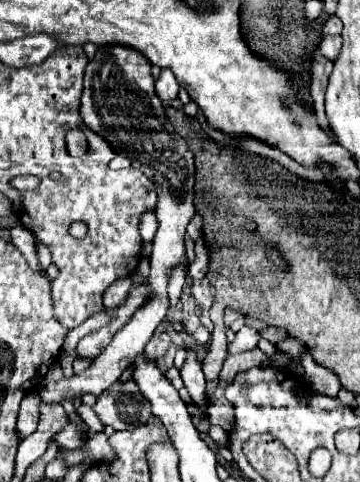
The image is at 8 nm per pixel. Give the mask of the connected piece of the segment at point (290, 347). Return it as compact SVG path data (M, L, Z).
M289 336L285 340L277 342L275 347L277 350L285 352L295 360L298 360L306 345L302 341Z

